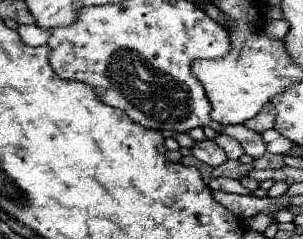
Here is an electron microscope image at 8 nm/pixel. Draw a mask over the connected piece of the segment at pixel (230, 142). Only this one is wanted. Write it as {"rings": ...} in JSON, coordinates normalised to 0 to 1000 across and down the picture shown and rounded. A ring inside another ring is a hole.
{"rings":[[[726,556],[726,565],[713,565],[713,582],[706,582],[739,632],[746,632],[746,649],[752,649],[752,665],[792,665],[792,649],[805,640],[805,623],[799,623],[799,607],[779,590],[779,582],[766,582],[766,573],[752,573],[752,565],[739,565],[739,556]]]}

